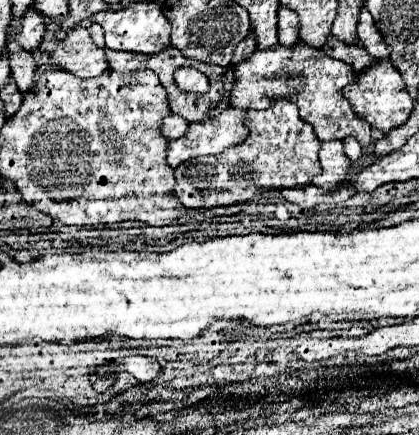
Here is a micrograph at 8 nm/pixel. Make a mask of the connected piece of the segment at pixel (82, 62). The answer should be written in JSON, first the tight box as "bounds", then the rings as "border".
{"bounds":[42,17,108,77],"border":[[[46,17],[46,35],[42,41],[42,51],[50,53],[52,63],[60,69],[68,69],[78,77],[96,77],[108,69],[104,51],[98,49],[88,31],[70,31],[62,41],[54,41],[54,31],[58,25]]]}

